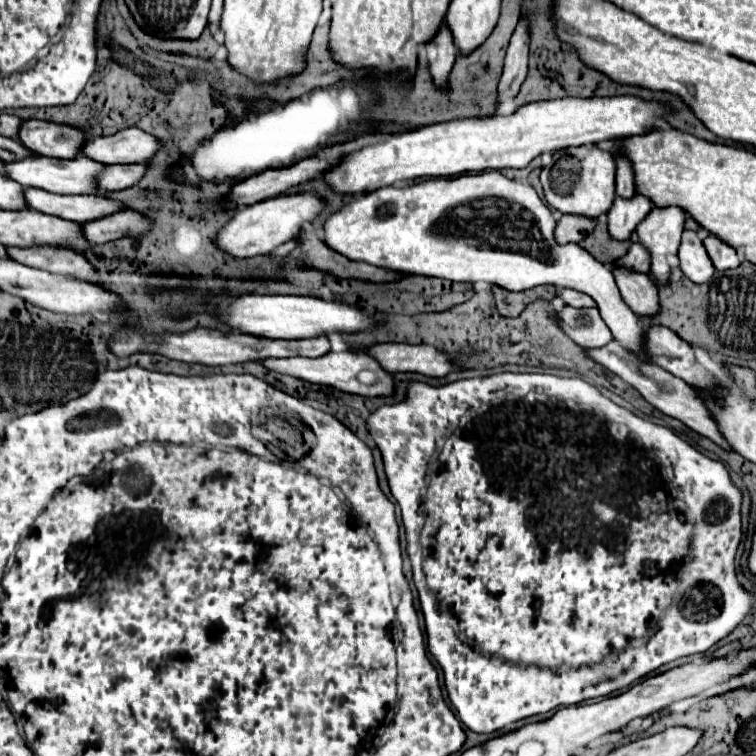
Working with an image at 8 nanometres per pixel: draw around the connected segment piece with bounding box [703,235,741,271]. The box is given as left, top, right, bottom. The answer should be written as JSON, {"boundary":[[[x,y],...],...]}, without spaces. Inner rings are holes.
{"boundary":[[[709,235],[709,237],[705,237],[703,245],[705,245],[705,249],[707,249],[707,253],[709,253],[711,261],[713,261],[713,265],[717,269],[721,269],[721,271],[723,269],[733,269],[733,267],[737,267],[741,263],[739,257],[737,257],[737,253],[735,253],[735,249],[731,245],[725,245],[725,241],[721,241],[719,237]]]}

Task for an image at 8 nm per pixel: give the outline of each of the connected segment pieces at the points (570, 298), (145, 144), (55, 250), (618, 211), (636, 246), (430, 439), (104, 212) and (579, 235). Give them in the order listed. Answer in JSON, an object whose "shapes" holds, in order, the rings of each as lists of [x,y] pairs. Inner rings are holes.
{"shapes":[[[[563,289],[561,297],[571,307],[597,307],[597,303],[587,293],[579,293],[579,291],[573,291],[573,289]]],[[[129,127],[109,137],[89,139],[83,145],[81,153],[95,161],[115,165],[115,163],[147,163],[151,161],[153,153],[157,153],[157,149],[161,149],[161,141],[157,137],[153,137],[143,129]]],[[[41,245],[41,247],[29,247],[29,249],[7,247],[7,253],[15,261],[21,261],[23,265],[45,269],[47,273],[69,275],[89,283],[95,283],[99,279],[99,271],[85,259],[85,255],[73,249],[63,249],[55,245]]],[[[635,193],[633,197],[615,197],[611,209],[609,209],[609,233],[615,239],[629,239],[637,223],[649,213],[653,203],[641,195]]],[[[639,241],[631,245],[629,253],[625,257],[621,257],[621,261],[617,261],[619,265],[625,265],[625,267],[631,267],[635,271],[641,271],[641,273],[647,273],[649,271],[649,253],[645,253],[645,245],[641,245]]],[[[505,371],[487,377],[459,379],[441,387],[433,387],[423,381],[409,381],[407,397],[401,403],[381,405],[367,417],[367,427],[383,455],[391,493],[401,507],[413,580],[425,617],[425,631],[429,633],[429,653],[443,669],[447,697],[461,723],[475,733],[493,733],[523,717],[547,713],[561,705],[577,705],[593,697],[605,697],[669,661],[683,655],[705,653],[717,641],[727,637],[753,607],[755,593],[747,591],[735,577],[735,551],[743,539],[743,495],[731,481],[731,473],[725,463],[715,461],[713,475],[711,459],[687,445],[687,441],[675,435],[675,431],[653,425],[615,405],[611,399],[601,395],[595,385],[579,377]],[[529,393],[539,393],[539,397],[527,399]],[[525,497],[533,497],[533,505],[523,505]],[[424,499],[425,525],[421,515],[421,501]],[[440,603],[447,609],[441,610]],[[503,663],[514,664],[517,681],[503,681]]],[[[27,189],[25,201],[31,209],[57,215],[69,221],[85,223],[85,221],[97,221],[101,217],[119,213],[125,209],[123,203],[115,199],[107,199],[103,195],[57,195],[49,193],[45,189]]],[[[563,215],[557,221],[557,241],[559,243],[569,243],[569,241],[583,241],[587,235],[593,233],[597,225],[597,219],[589,221],[589,217],[577,217],[577,215]]]]}

